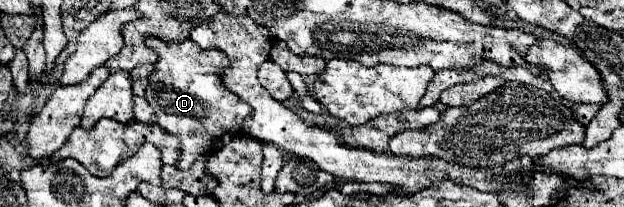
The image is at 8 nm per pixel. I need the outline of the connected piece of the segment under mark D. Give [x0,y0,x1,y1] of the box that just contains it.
[145,38,251,168]

